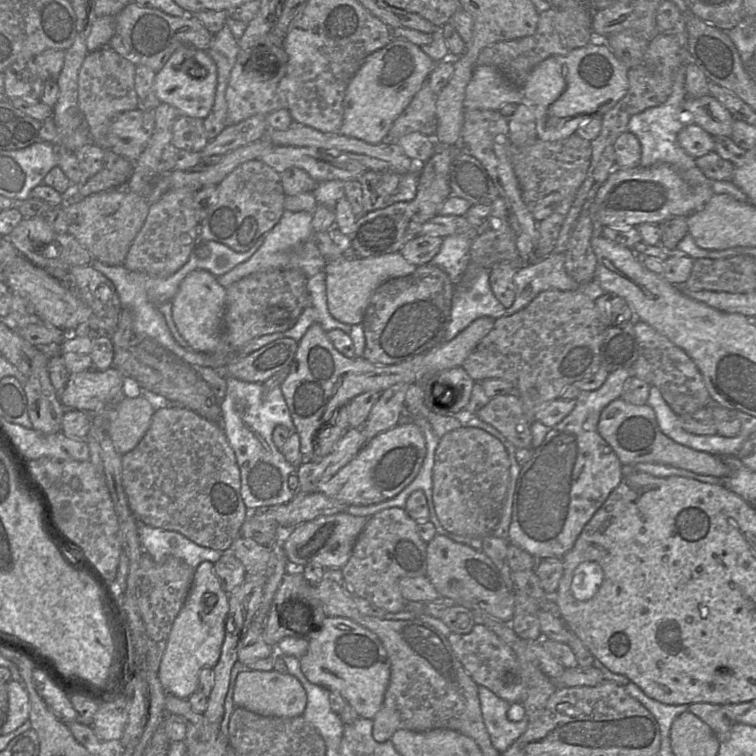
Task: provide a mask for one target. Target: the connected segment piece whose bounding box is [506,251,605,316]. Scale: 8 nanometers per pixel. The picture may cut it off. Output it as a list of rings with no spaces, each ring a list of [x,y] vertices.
[[[555,251],[521,267],[513,281],[515,300],[513,305],[506,309],[506,316],[525,308],[538,294],[547,290],[580,290],[594,301],[605,293],[596,277],[583,285],[572,279],[565,270],[565,253]]]

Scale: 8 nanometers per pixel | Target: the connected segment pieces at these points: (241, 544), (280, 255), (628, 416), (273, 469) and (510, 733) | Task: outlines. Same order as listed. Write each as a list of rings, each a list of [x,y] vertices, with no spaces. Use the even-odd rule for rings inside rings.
[[[239,536],[233,541],[229,551],[244,565],[247,574],[255,575],[268,571],[270,547]]]
[[[285,209],[278,223],[267,233],[260,248],[245,262],[216,277],[218,283],[227,289],[240,279],[260,271],[298,269],[310,278],[324,270],[327,260],[322,256],[315,242],[316,233],[311,227],[312,214],[307,211],[292,212]]]
[[[621,398],[612,401],[601,412],[598,432],[624,466],[638,463],[658,463],[719,478],[726,478],[732,472],[731,467],[723,463],[720,457],[685,447],[662,433],[655,412],[648,404],[633,405]]]
[[[226,376],[226,395],[220,401],[221,426],[232,447],[241,478],[241,497],[246,508],[286,504],[294,498],[288,485],[289,476],[297,470],[290,464],[273,442],[273,430],[283,425],[296,432],[289,408],[280,386],[266,390],[263,383],[245,382]]]
[[[478,685],[478,697],[485,727],[493,747],[500,753],[506,751],[527,729],[526,713],[519,721],[508,718],[511,703],[498,697],[488,688]]]

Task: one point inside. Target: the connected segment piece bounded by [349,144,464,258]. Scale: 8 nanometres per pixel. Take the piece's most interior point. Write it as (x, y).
(387, 230)

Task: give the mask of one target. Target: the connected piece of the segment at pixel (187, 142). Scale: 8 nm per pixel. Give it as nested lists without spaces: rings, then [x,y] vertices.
[[[181,114],[176,118],[170,142],[175,147],[200,152],[207,141],[203,119]]]

